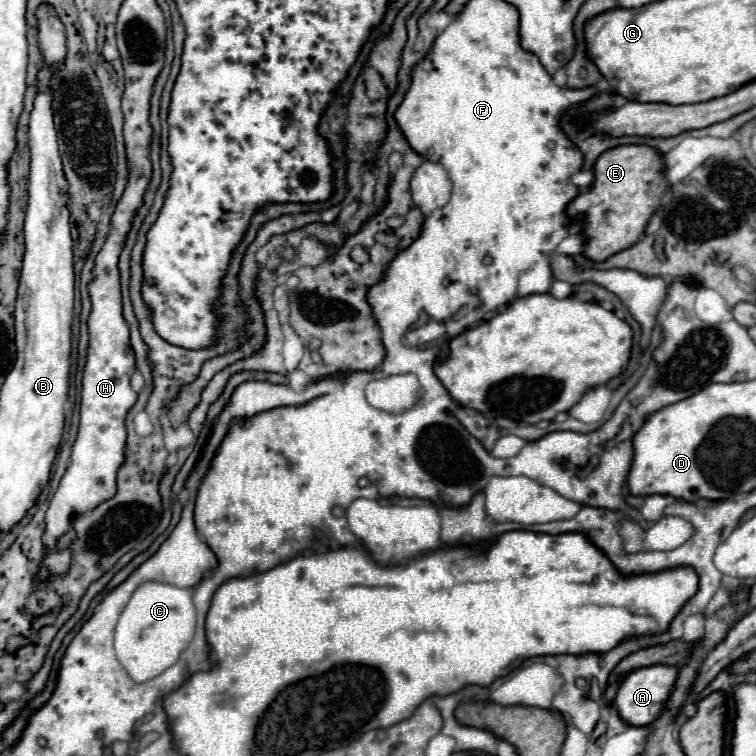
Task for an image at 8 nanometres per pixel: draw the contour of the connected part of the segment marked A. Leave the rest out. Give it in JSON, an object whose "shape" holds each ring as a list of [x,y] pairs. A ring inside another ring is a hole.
{"shape":[[[652,665],[652,667],[642,667],[642,669],[628,673],[624,677],[624,681],[620,683],[616,699],[614,699],[614,705],[618,709],[620,719],[634,725],[634,727],[650,725],[664,709],[664,703],[674,687],[674,681],[676,681],[676,673],[678,673],[678,669],[668,667],[668,665]]]}

